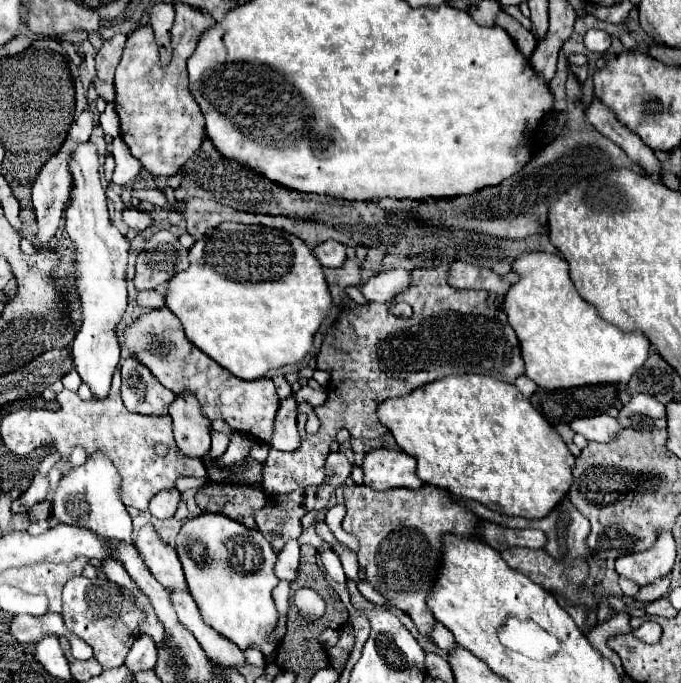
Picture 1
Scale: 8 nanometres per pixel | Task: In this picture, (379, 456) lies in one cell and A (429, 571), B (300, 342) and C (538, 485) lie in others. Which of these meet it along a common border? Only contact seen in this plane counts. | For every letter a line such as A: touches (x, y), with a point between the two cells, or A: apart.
A: touches (392, 488)
B: apart
C: touches (416, 464)

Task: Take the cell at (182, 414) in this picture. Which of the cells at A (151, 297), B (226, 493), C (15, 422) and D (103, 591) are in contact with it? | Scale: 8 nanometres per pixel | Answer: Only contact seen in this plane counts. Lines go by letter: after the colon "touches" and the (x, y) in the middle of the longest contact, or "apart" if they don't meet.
A: apart
B: apart
C: touches (176, 441)
D: apart

